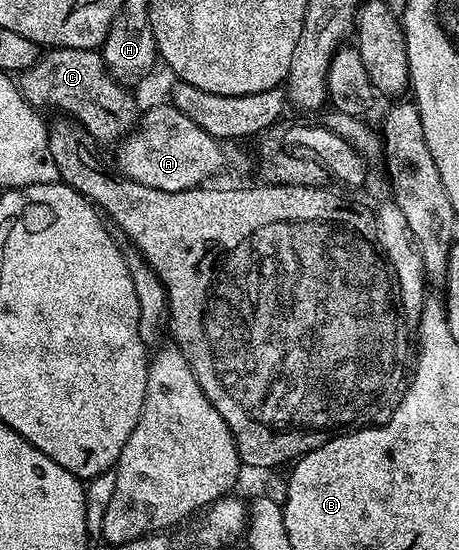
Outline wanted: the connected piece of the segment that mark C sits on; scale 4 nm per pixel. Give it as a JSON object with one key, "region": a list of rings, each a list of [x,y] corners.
{"region":[[[48,48],[43,51],[37,57],[36,62],[30,69],[23,71],[19,75],[18,85],[20,87],[20,94],[24,97],[28,103],[36,107],[37,110],[41,112],[49,112],[48,110],[60,110],[56,112],[63,112],[67,117],[71,118],[73,122],[79,122],[83,126],[84,131],[90,135],[93,140],[97,143],[100,142],[112,142],[111,144],[119,143],[121,140],[128,137],[132,133],[137,121],[138,121],[138,109],[136,110],[136,102],[132,99],[133,91],[129,87],[120,85],[115,78],[112,77],[112,74],[106,68],[104,59],[101,58],[101,51],[99,49],[94,50],[83,50],[82,48]]]}

